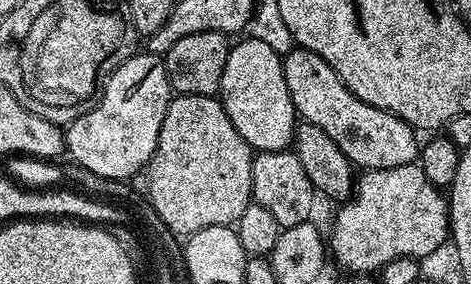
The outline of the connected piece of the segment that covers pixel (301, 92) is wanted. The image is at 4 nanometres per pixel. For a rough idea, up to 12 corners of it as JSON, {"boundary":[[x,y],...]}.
{"boundary":[[324,57],[283,58],[295,112],[355,168],[419,158],[400,117],[357,99]]}

